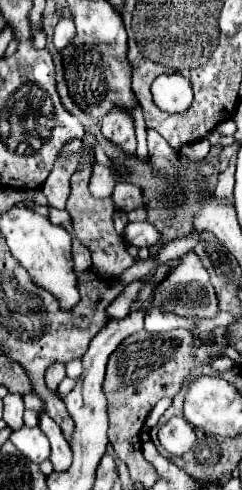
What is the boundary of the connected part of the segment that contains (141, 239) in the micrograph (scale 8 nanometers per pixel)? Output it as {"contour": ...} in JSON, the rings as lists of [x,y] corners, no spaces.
{"contour":[[[129,222],[123,230],[123,238],[137,248],[143,248],[143,246],[151,248],[159,244],[161,234],[149,222]]]}

